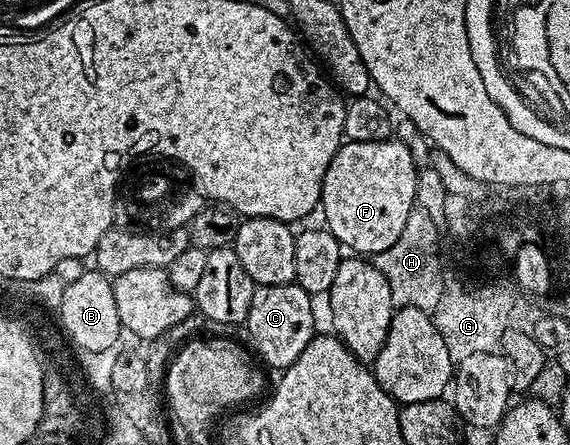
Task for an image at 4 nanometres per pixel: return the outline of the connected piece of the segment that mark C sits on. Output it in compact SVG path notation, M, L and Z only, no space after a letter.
M295 281L269 287L257 286L250 301L246 328L248 327L248 335L252 338L251 346L255 354L265 364L268 362L277 369L286 368L298 357L298 353L302 353L302 349L306 349L306 345L318 331L316 311L312 308L312 303L313 296Z

